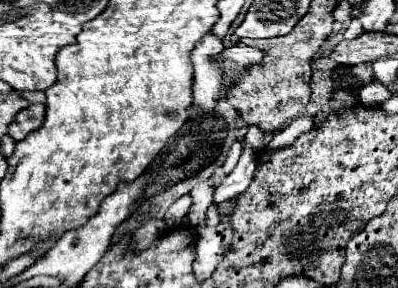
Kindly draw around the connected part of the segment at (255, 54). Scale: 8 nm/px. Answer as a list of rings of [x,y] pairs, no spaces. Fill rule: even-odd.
[[[231,46],[231,48],[225,48],[217,56],[217,60],[219,62],[233,60],[233,62],[239,62],[243,66],[249,66],[251,62],[257,62],[259,60],[259,50],[257,48],[251,48],[251,46]]]

